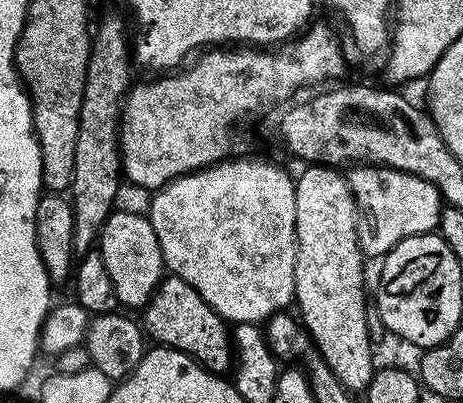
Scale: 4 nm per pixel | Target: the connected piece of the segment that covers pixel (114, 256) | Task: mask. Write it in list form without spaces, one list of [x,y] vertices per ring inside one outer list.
[[[111,212],[100,233],[100,251],[104,258],[104,266],[108,266],[108,275],[112,278],[112,287],[116,290],[119,305],[123,309],[145,309],[150,296],[164,279],[160,242],[156,238],[156,230],[152,230],[149,219],[138,212]]]

